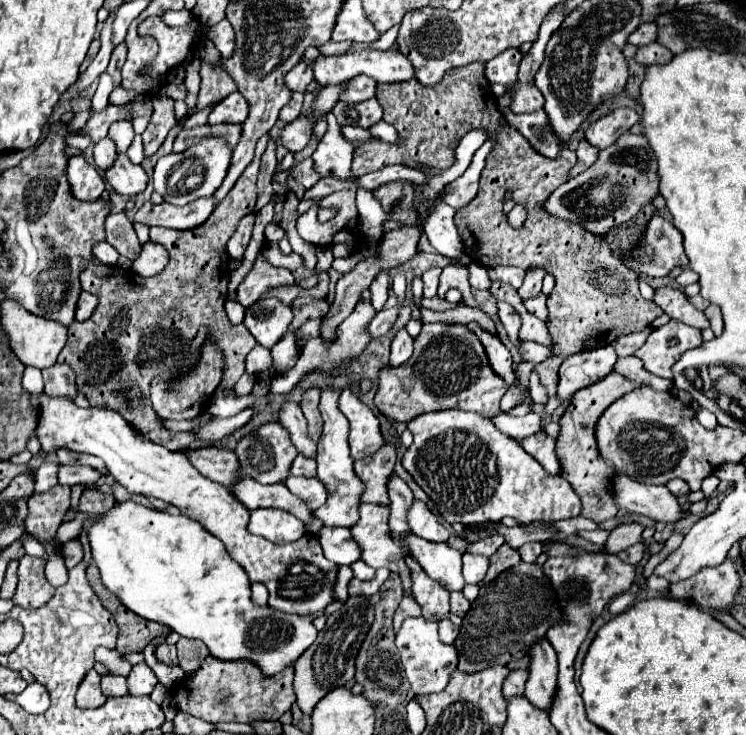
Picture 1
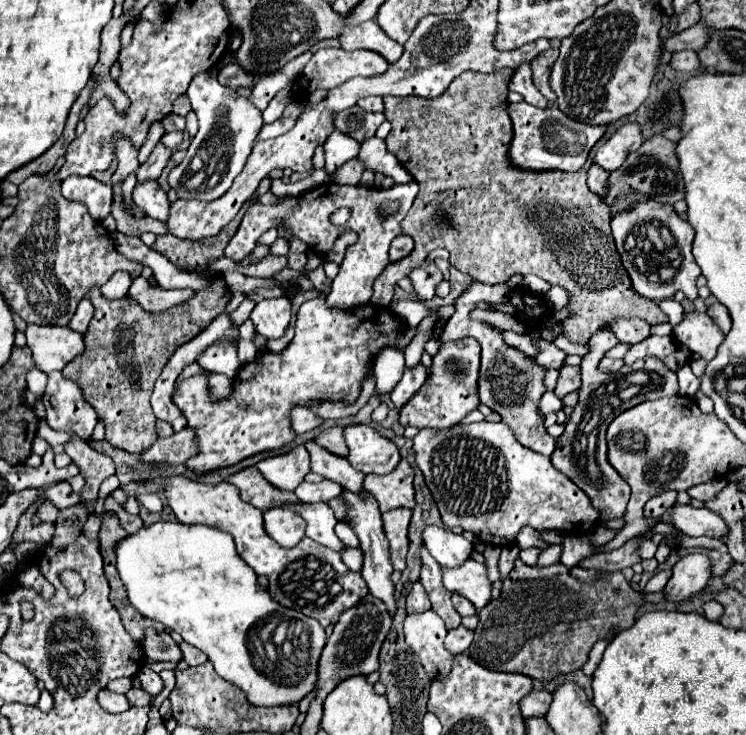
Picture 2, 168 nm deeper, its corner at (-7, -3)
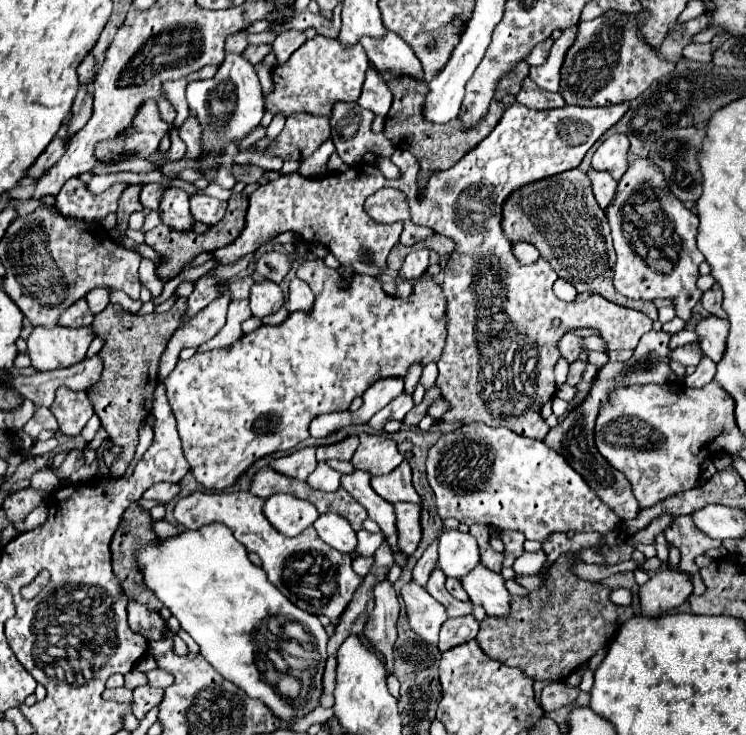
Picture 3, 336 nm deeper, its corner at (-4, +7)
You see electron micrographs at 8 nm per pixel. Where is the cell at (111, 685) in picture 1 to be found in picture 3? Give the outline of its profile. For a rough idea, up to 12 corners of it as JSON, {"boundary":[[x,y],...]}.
{"boundary":[[149,685],[133,691],[133,715],[143,719],[163,699],[163,689]]}

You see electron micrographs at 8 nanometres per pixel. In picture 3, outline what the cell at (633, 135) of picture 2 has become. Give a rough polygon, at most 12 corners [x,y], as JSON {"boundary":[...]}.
{"boundary":[[605,139],[593,155],[593,169],[619,181],[629,167],[629,139]]}

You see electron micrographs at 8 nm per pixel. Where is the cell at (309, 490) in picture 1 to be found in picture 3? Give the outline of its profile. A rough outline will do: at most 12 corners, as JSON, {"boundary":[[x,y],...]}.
{"boundary":[[319,463],[309,475],[311,489],[337,491],[341,473]]}

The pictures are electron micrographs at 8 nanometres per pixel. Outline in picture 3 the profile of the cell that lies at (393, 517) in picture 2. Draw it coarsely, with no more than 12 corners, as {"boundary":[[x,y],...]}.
{"boundary":[[397,503],[399,549],[421,541],[421,505]]}

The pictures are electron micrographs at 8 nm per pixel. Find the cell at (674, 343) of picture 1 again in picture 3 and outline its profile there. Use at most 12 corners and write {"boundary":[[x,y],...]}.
{"boundary":[[567,333],[559,341],[561,357],[571,365],[581,353],[604,352],[599,337]]}

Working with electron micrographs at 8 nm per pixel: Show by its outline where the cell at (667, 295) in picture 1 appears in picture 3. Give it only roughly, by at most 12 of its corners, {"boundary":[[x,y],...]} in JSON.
{"boundary":[[699,321],[703,353],[713,363],[725,353],[729,321]]}

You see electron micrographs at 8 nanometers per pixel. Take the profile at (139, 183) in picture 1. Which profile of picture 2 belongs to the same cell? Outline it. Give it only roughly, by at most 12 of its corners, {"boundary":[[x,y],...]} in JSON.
{"boundary":[[156,181],[138,183],[132,201],[152,219],[164,221],[170,203]]}

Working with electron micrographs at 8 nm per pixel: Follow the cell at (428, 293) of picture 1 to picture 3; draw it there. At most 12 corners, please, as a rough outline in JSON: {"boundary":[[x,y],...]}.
{"boundary":[[429,251],[407,255],[401,277],[415,281],[429,267]]}

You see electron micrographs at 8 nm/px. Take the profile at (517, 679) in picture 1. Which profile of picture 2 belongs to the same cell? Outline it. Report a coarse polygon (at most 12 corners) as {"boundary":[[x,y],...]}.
{"boundary":[[530,691],[520,709],[524,717],[544,717],[552,695]]}

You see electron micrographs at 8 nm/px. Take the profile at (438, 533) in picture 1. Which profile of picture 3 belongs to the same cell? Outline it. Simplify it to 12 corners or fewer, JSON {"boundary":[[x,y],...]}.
{"boundary":[[445,531],[437,567],[453,579],[479,565],[473,535]]}

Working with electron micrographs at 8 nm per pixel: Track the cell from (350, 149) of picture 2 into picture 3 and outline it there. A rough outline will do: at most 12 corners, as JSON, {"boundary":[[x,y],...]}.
{"boundary":[[329,138],[311,157],[301,162],[305,177],[327,174],[327,162],[335,146]]}

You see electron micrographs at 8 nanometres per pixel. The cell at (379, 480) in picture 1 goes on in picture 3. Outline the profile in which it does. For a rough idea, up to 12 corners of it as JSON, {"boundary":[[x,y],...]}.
{"boundary":[[403,461],[371,487],[389,503],[421,503]]}

